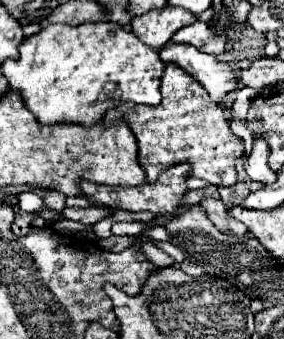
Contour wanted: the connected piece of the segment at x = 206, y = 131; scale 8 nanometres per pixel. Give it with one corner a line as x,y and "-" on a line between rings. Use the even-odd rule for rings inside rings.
167,64
161,78
163,100
159,106
135,106
131,102
111,108
105,122
125,122
137,138
139,164
147,174
147,182
155,182
159,172
171,164
189,162
190,176
207,180
213,186
233,186
237,182
235,160
243,154
243,140
229,128
225,110
211,104
205,88
177,64

